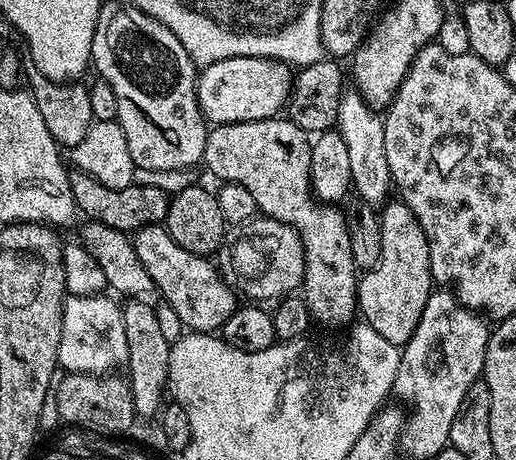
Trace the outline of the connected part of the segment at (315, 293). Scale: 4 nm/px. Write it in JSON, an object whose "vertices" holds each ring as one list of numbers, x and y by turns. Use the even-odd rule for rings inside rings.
{"vertices":[[288,117,243,123,219,123,209,128,202,163,218,178,218,181,244,185,244,189,252,193,252,201,256,201,261,214,292,225,292,229,300,233,306,250,306,268,300,291,310,310,310,318,315,324,327,323,330,327,338,327,341,323,349,324,358,311,360,275,354,266,345,214,337,206,323,203,321,199,316,198,314,190,310,187,310,144,307,132,302,131]]}

